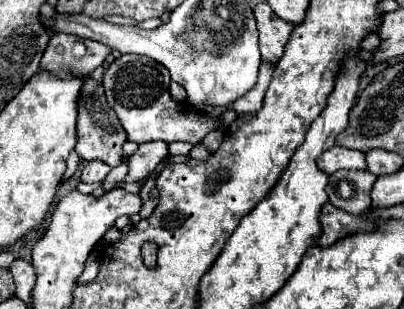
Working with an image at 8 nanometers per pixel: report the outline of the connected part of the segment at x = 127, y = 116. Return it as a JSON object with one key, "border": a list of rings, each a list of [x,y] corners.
{"border":[[[121,55],[121,59],[115,59],[109,65],[109,69],[103,75],[103,89],[107,95],[107,103],[117,113],[123,129],[127,131],[129,141],[135,141],[139,145],[149,141],[187,141],[191,145],[197,145],[211,131],[227,131],[229,125],[239,117],[235,111],[211,115],[207,111],[193,109],[191,105],[187,109],[185,103],[177,103],[171,97],[169,83],[169,71],[163,65],[157,65],[155,61],[149,61],[149,57]]]}

